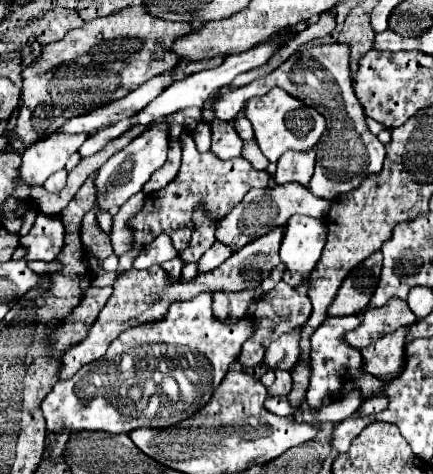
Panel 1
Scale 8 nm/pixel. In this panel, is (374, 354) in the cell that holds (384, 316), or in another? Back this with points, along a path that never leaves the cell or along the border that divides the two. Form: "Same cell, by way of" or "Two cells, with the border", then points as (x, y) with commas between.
Two cells, with the border (360, 350), (369, 346), (373, 341), (394, 333), (401, 327), (409, 327)

